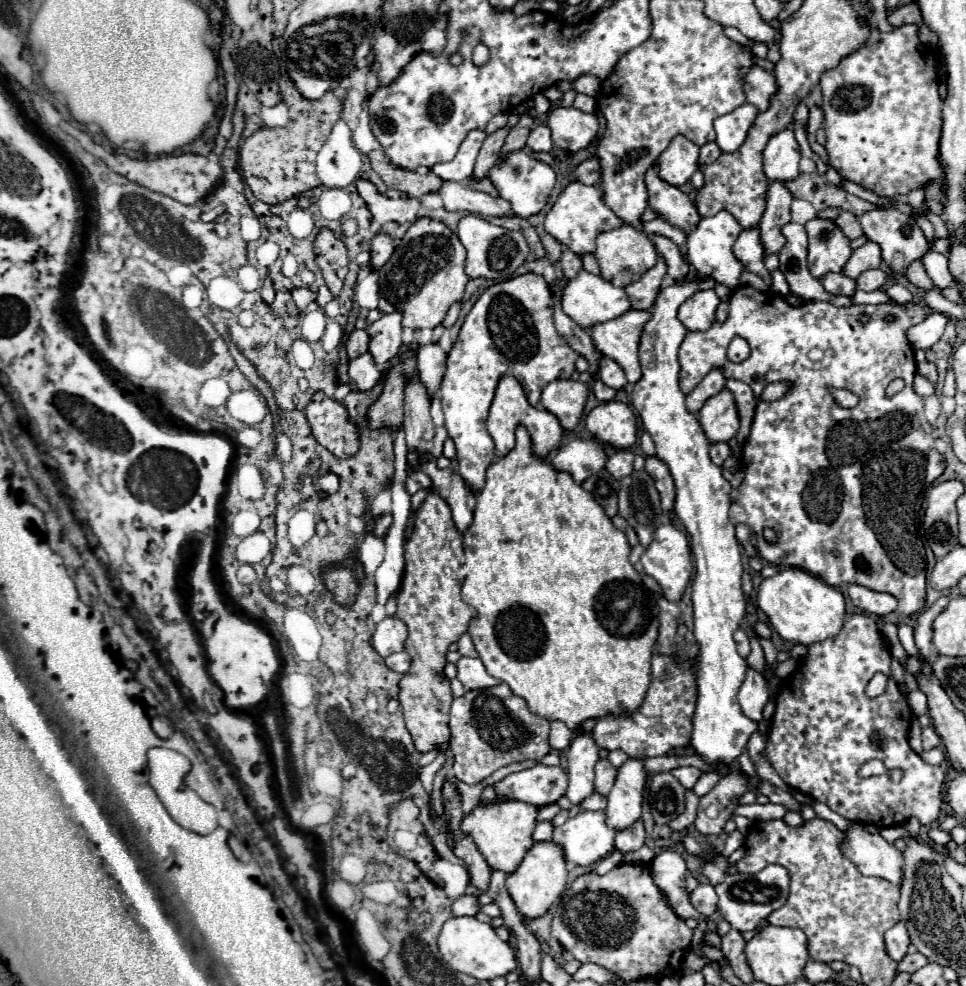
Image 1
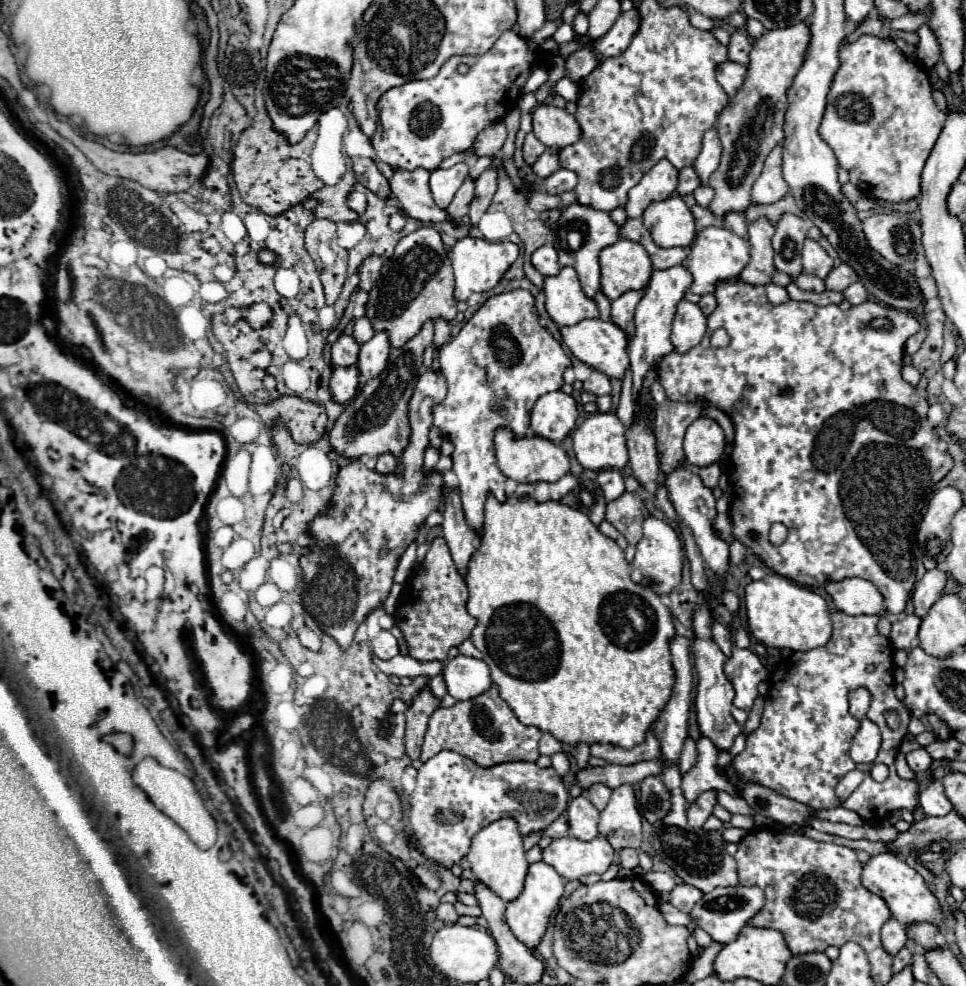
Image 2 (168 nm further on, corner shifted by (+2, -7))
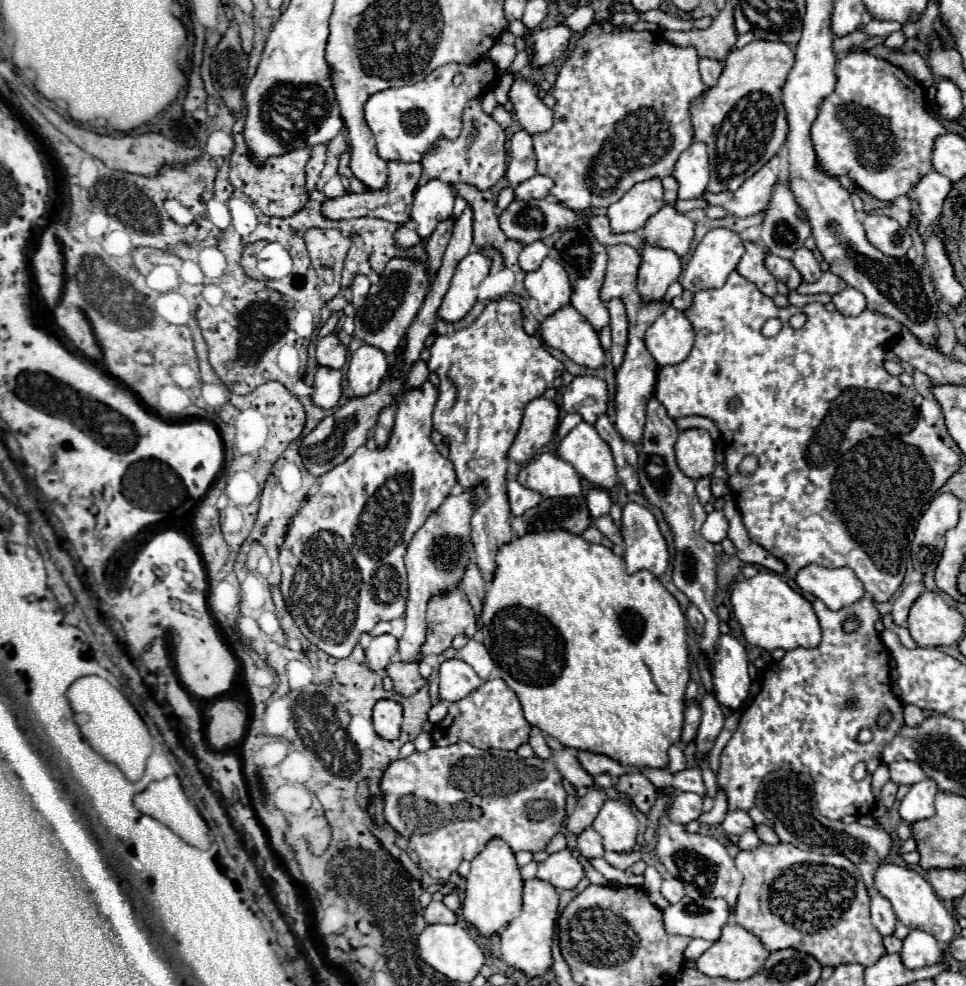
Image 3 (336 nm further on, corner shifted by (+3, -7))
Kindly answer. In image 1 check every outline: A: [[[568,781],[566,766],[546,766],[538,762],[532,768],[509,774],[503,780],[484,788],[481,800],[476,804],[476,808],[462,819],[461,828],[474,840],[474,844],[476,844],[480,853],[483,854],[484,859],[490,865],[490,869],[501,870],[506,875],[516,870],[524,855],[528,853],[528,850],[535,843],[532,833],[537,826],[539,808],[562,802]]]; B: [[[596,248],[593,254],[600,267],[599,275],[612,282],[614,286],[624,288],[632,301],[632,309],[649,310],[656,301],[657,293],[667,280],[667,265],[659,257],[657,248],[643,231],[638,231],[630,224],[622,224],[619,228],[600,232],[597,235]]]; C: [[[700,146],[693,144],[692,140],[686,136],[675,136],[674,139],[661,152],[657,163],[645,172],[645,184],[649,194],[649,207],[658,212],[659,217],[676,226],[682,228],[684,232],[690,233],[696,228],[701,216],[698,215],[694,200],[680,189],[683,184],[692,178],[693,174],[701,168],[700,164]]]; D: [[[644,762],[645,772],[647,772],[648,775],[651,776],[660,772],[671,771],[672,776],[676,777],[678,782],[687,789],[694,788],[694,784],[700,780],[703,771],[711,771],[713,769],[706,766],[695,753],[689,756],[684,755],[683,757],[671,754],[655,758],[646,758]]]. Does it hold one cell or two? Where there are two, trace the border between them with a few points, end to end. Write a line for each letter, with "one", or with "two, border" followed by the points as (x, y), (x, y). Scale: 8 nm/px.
A: two, border (480, 801), (488, 802), (498, 798), (519, 799), (532, 803), (538, 809)
B: two, border (658, 256), (651, 267), (637, 279), (623, 287)
C: two, border (657, 163), (659, 166), (657, 170), (659, 176), (679, 187)
D: two, border (703, 770), (692, 765), (679, 765), (671, 771)

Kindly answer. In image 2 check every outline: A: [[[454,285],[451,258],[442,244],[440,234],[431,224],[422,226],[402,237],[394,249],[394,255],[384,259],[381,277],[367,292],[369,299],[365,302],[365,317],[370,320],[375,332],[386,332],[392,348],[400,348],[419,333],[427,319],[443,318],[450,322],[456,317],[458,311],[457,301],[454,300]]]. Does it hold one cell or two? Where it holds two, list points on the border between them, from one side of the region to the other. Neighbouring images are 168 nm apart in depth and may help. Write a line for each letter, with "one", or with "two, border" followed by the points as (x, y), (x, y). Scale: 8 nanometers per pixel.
A: one

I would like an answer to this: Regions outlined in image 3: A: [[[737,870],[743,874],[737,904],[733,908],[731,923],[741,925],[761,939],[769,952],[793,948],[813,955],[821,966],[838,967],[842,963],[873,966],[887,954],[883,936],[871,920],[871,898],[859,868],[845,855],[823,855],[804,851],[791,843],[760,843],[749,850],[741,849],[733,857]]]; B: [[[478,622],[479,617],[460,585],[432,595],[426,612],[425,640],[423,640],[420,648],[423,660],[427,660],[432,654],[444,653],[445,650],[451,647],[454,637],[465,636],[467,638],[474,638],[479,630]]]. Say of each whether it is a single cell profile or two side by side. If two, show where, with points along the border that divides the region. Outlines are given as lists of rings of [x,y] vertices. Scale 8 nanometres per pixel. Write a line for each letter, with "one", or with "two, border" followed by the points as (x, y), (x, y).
A: one
B: one

